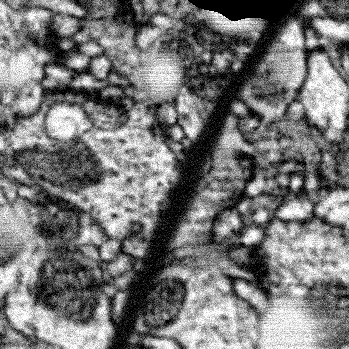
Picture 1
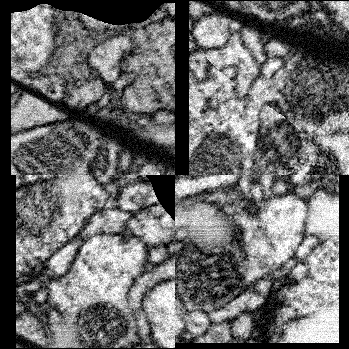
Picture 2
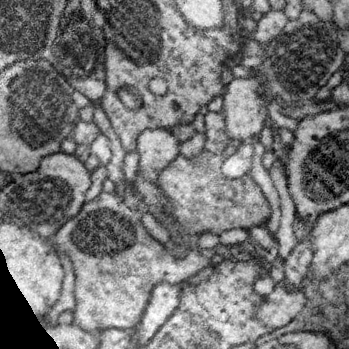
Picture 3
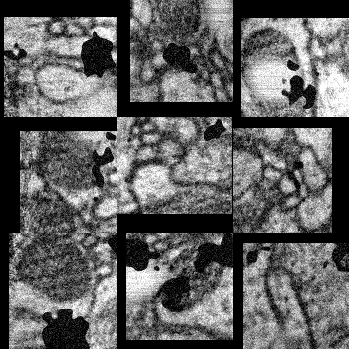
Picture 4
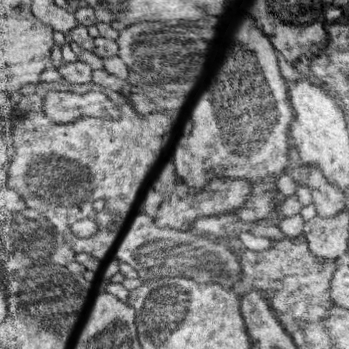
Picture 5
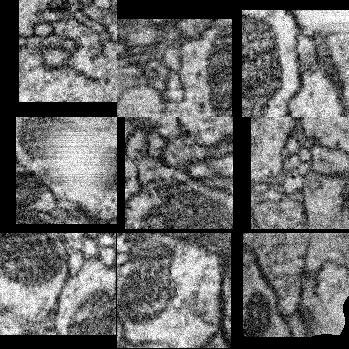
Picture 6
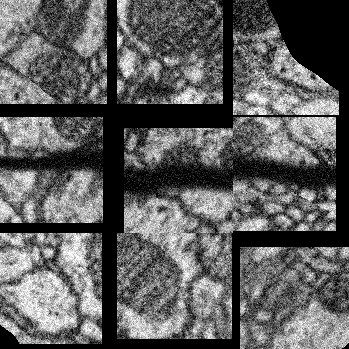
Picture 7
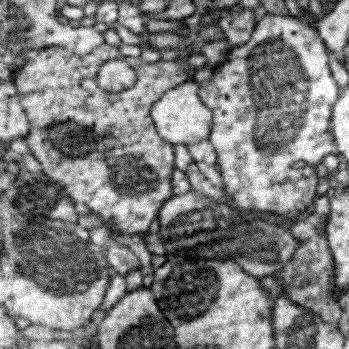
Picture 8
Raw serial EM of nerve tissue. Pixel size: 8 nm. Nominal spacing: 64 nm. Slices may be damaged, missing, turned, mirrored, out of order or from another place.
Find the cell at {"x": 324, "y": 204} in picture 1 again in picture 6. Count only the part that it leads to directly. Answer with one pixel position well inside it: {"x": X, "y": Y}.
{"x": 323, "y": 193}

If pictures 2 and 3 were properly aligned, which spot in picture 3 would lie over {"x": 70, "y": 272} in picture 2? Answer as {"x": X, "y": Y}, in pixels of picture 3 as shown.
{"x": 153, "y": 286}

